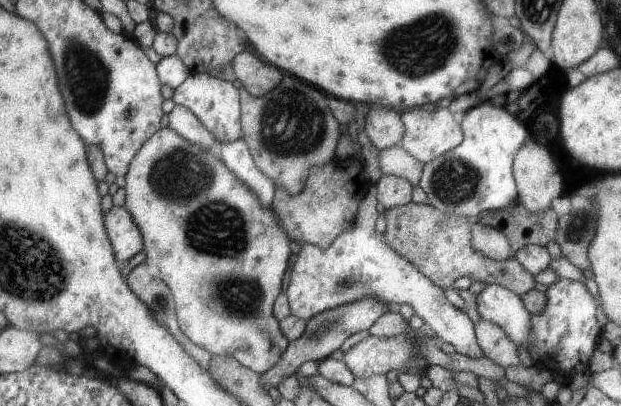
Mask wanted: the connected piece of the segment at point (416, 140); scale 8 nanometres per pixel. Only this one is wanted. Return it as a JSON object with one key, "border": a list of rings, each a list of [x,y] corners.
{"border":[[[443,104],[443,108],[437,108],[431,112],[421,107],[408,109],[400,112],[400,117],[405,132],[399,145],[422,163],[427,163],[440,154],[449,152],[465,140],[465,131],[461,130],[462,126],[455,122],[455,116],[449,112],[446,104]]]}

